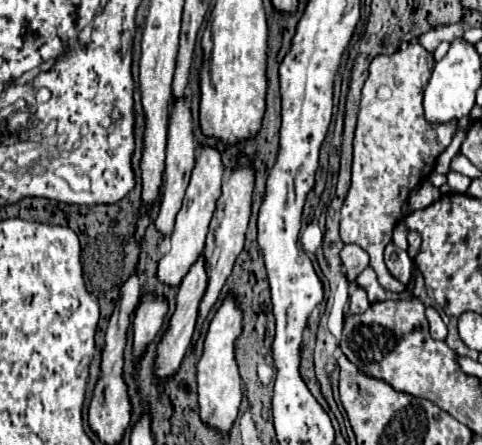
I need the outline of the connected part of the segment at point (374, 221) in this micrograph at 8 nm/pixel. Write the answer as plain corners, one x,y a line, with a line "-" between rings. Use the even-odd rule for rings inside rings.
420,43
392,55
378,55
370,63
368,79
362,87
358,127
354,137
352,185
342,205
340,237
344,243
356,243
370,255
378,281
384,289
400,293
396,281
384,265
384,247
392,239
392,229
402,219
402,203
434,171
438,155
450,145
456,123
430,125
422,111
422,93
434,69
434,57

